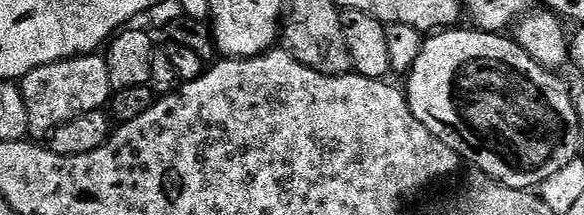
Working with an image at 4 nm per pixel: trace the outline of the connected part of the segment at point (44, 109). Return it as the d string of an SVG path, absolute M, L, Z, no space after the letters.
M91 54L88 56L74 56L70 60L57 60L51 64L45 64L39 68L34 68L26 76L21 77L20 87L22 89L22 101L28 114L30 132L51 133L61 124L66 124L69 120L74 120L77 116L82 116L86 112L99 111L111 99L112 85L110 83L110 71L106 66L105 59L101 55Z

